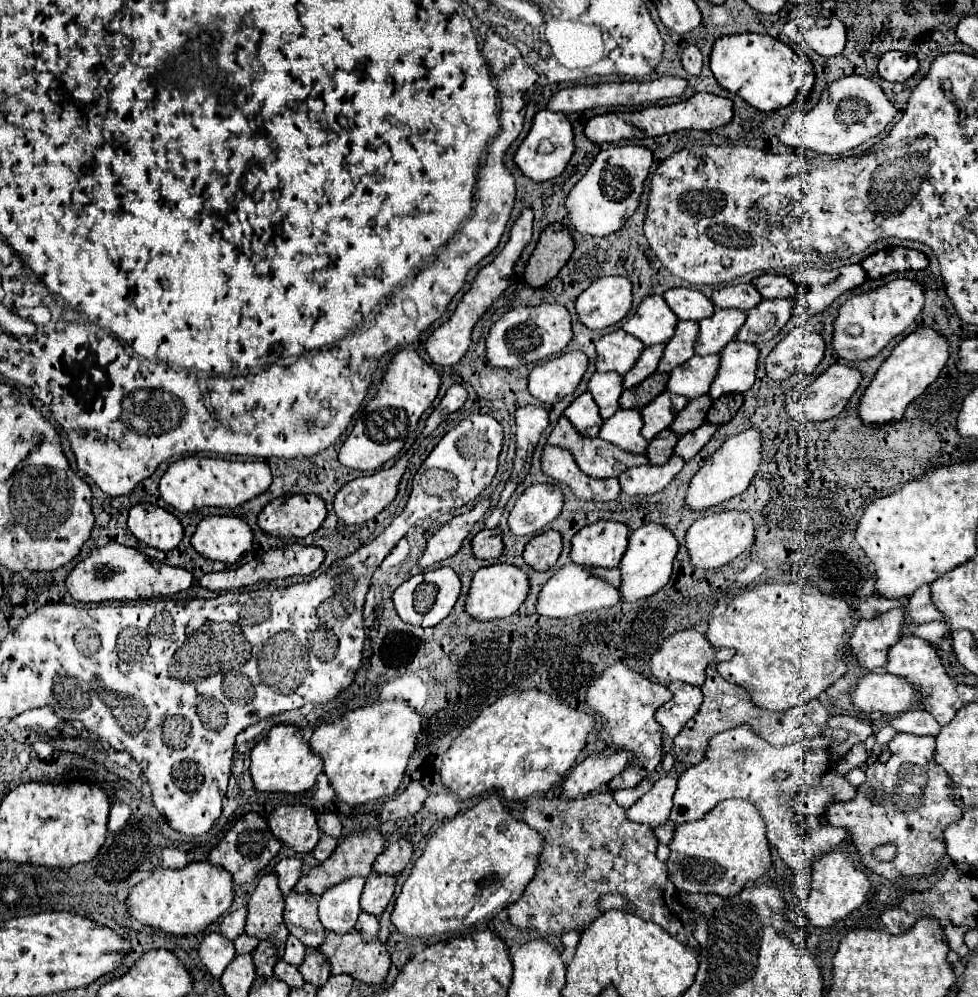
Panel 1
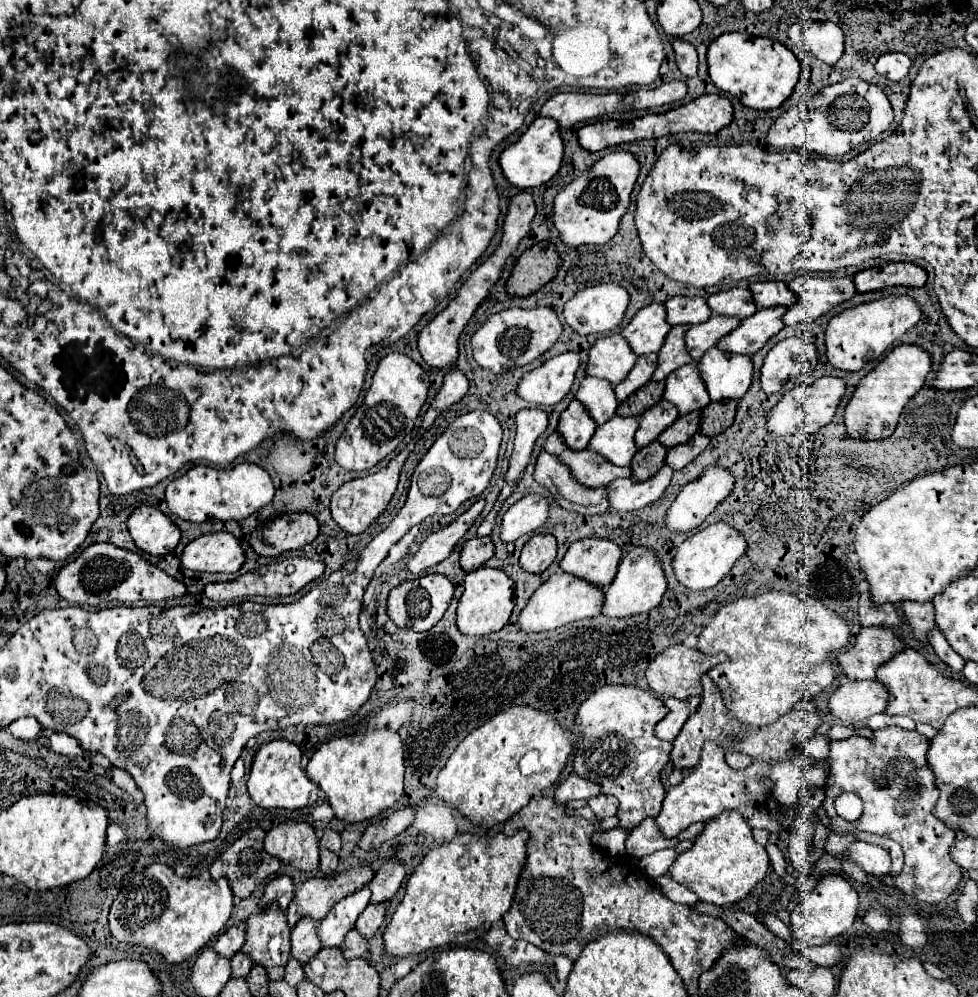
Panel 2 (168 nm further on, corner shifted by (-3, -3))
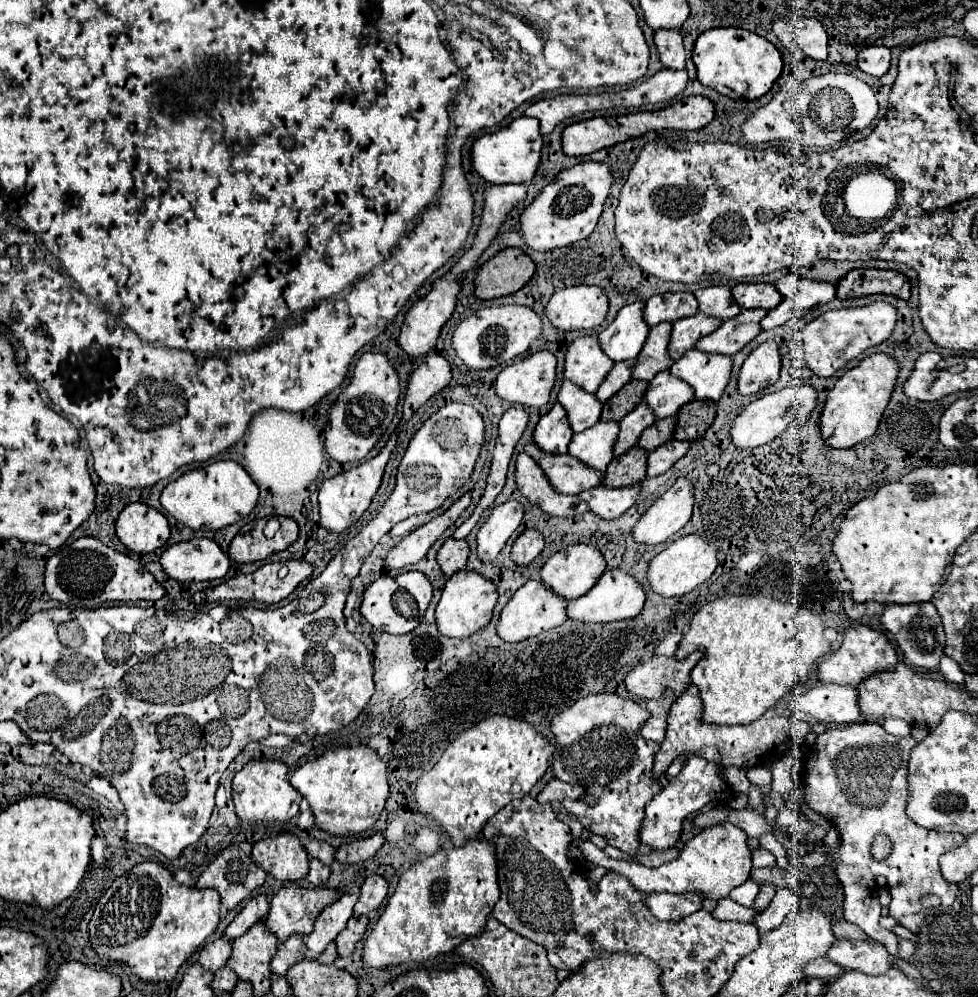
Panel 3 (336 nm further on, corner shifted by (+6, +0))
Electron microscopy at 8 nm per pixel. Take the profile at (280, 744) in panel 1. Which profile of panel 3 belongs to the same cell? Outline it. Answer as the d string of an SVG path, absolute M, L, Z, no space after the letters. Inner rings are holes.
M251 759L233 779L235 811L245 821L287 821L299 813L303 795L287 781L289 767L281 759Z

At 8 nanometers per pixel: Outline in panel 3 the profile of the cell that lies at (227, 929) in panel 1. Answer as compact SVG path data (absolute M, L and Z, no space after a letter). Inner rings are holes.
M219 937L211 943L207 943L203 949L201 949L201 955L199 955L199 963L207 969L207 971L217 971L219 967L223 967L227 963L227 959L231 957L231 941L227 941L225 937Z

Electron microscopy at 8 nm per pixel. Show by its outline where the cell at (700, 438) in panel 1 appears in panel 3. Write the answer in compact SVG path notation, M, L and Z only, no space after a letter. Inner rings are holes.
M679 439L667 441L665 445L661 445L661 447L657 447L655 451L649 453L649 457L647 457L647 475L655 477L655 475L665 473L687 451L689 451L689 443L687 441L679 441Z

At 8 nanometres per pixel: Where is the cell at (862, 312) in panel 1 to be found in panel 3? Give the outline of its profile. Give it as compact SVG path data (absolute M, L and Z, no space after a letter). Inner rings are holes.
M871 303L867 307L841 307L823 313L803 329L803 353L807 367L819 377L831 377L851 359L869 347L885 341L897 323L897 309L889 303Z

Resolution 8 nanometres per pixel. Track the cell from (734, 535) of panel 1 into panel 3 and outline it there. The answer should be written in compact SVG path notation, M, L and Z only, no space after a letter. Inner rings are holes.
M685 535L677 541L673 541L649 565L647 579L649 579L651 589L663 597L675 597L675 595L691 593L695 587L705 583L713 575L713 571L717 569L717 565L719 565L717 553L719 553L717 545L707 541L705 537L699 537L699 535Z

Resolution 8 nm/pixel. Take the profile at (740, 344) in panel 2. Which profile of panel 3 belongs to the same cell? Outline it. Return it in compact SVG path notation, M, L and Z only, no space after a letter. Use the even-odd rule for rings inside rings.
M741 309L741 313L733 319L721 323L721 327L707 337L697 341L699 351L735 355L741 351L751 339L761 333L761 319L767 315L765 309Z

